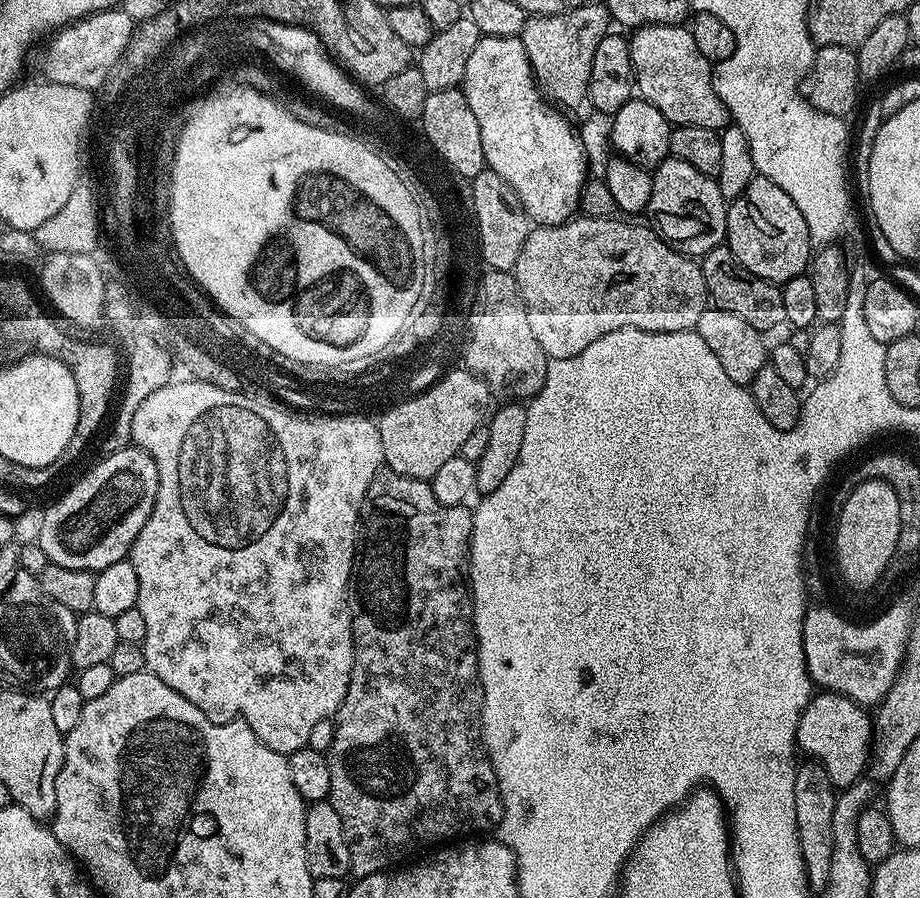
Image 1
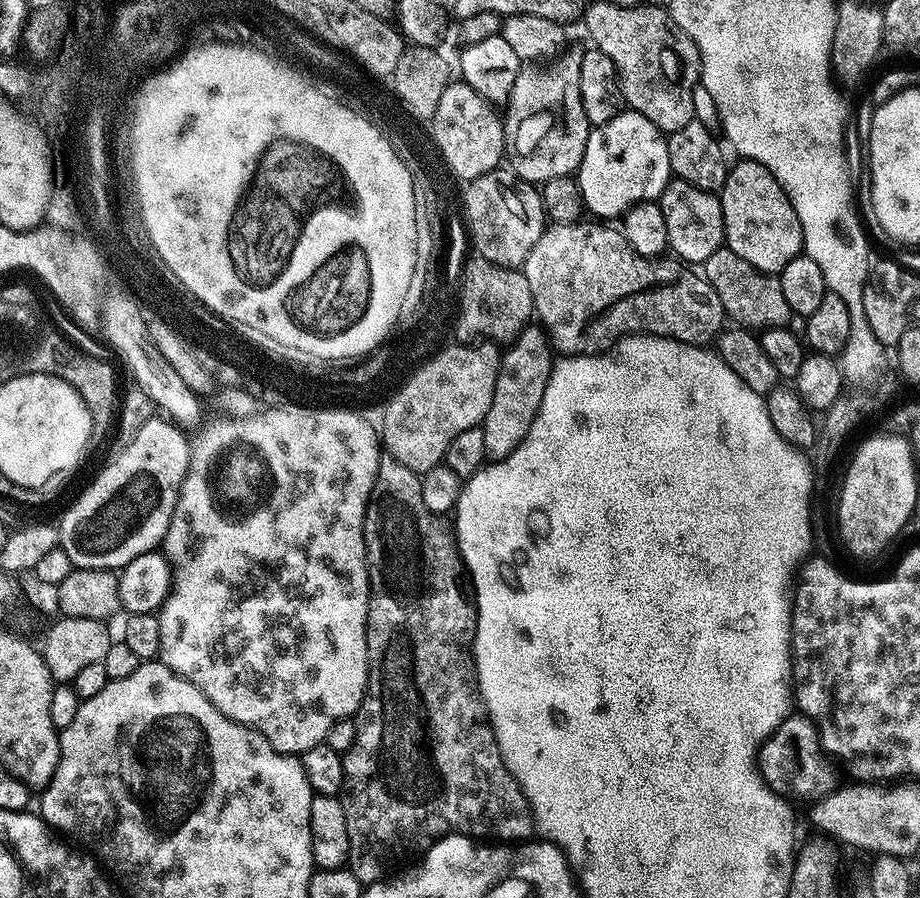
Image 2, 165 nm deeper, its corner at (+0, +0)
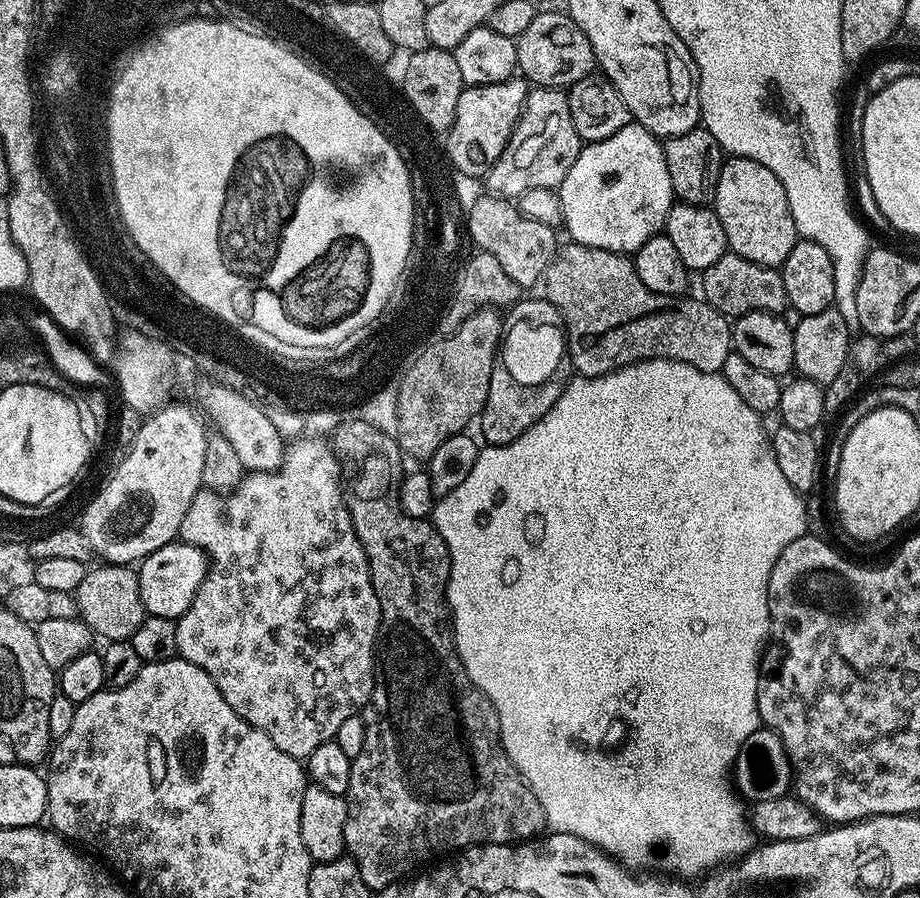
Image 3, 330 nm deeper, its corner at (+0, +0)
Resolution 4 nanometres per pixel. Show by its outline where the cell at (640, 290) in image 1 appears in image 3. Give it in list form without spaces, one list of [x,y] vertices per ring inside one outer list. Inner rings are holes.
[[[571,242],[565,244],[565,248],[563,245],[556,255],[552,257],[550,266],[544,272],[542,289],[544,288],[543,295],[559,310],[560,317],[564,319],[564,335],[568,337],[568,355],[572,357],[573,369],[579,375],[604,376],[607,372],[613,372],[622,366],[637,364],[643,360],[677,360],[678,362],[686,362],[703,372],[720,372],[723,369],[726,358],[733,355],[734,352],[732,347],[732,325],[729,317],[724,316],[718,310],[714,310],[714,306],[710,306],[702,298],[688,300],[689,298],[663,296],[646,290],[646,286],[642,286],[642,278],[638,278],[635,263],[627,255],[611,252],[610,250],[598,250],[597,248],[590,248]]]

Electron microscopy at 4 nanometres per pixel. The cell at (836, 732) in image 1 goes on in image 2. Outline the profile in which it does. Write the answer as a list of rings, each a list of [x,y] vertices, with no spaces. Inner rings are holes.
[[[790,714],[779,724],[772,737],[761,746],[758,763],[765,782],[779,796],[797,796],[800,800],[815,802],[829,796],[838,787],[837,765],[820,747],[820,733],[816,731],[816,725],[803,714]]]

